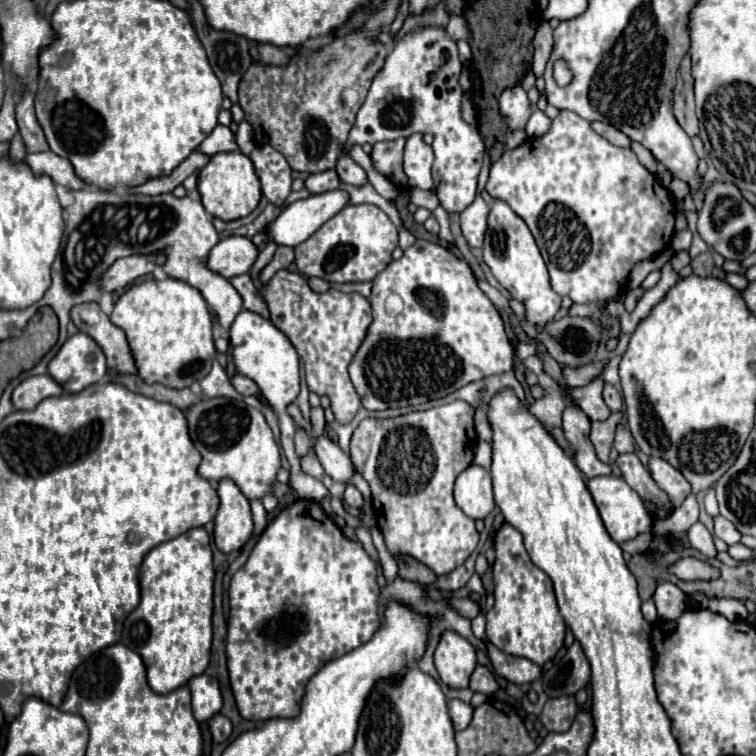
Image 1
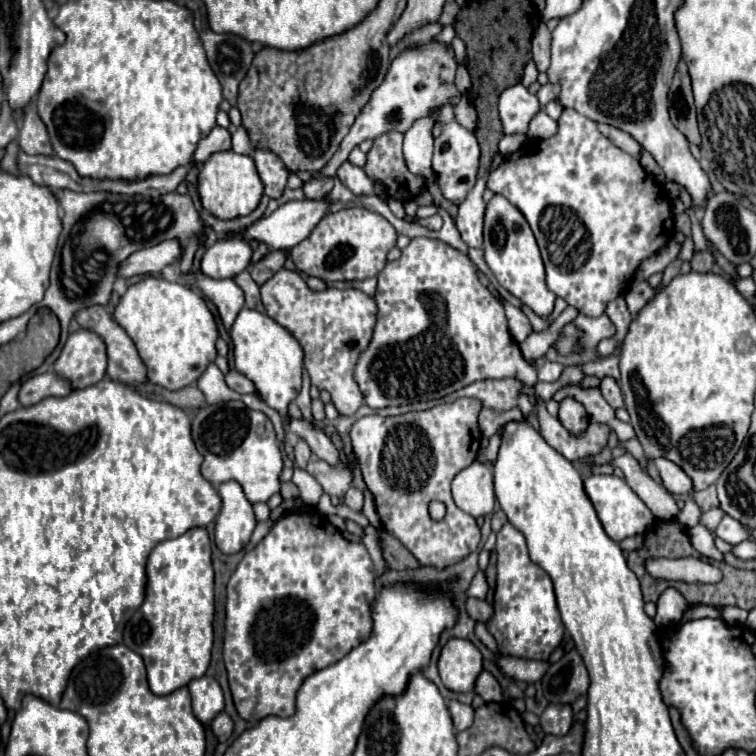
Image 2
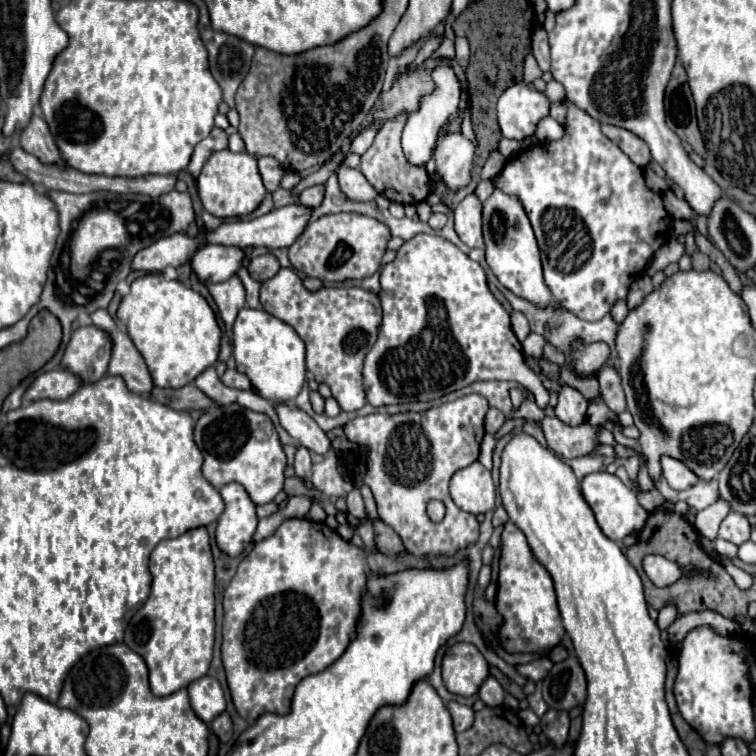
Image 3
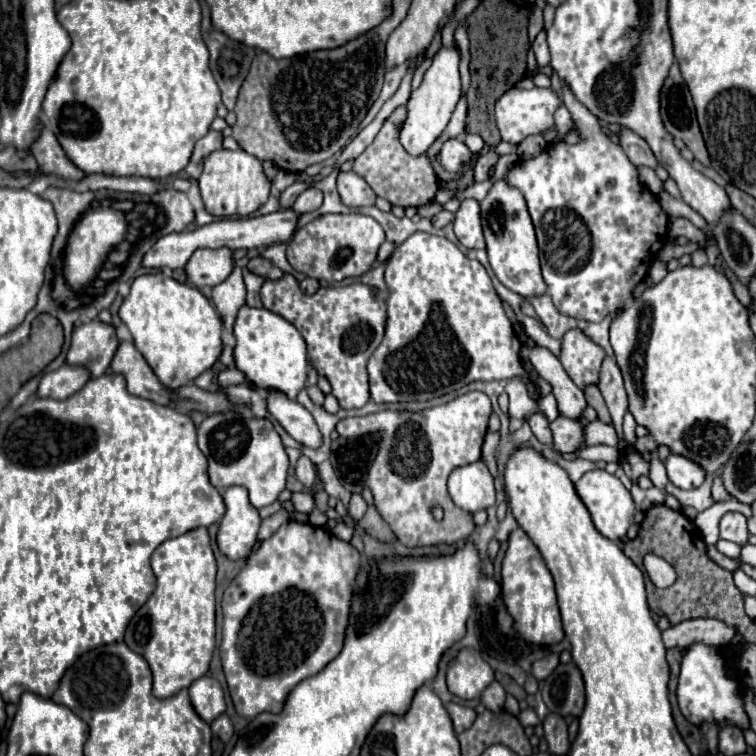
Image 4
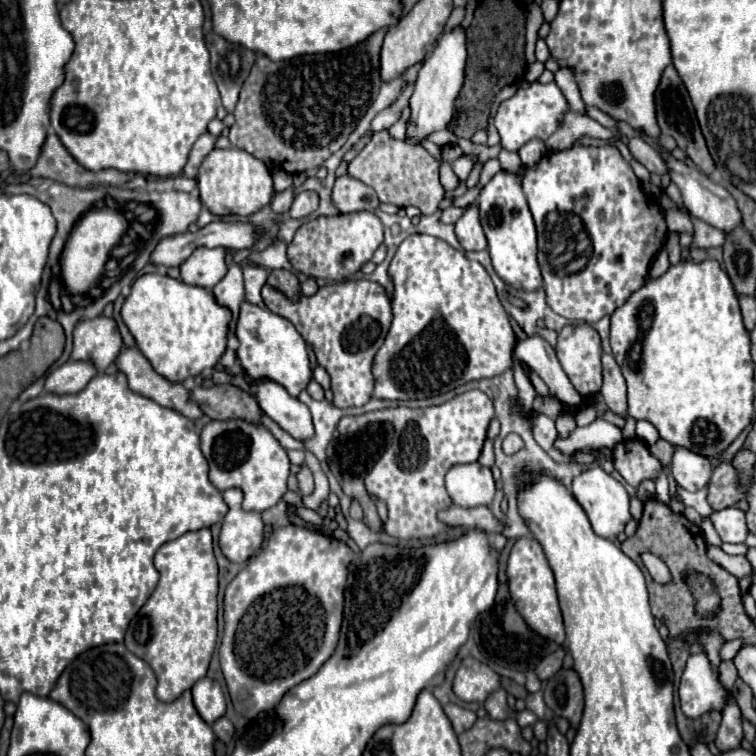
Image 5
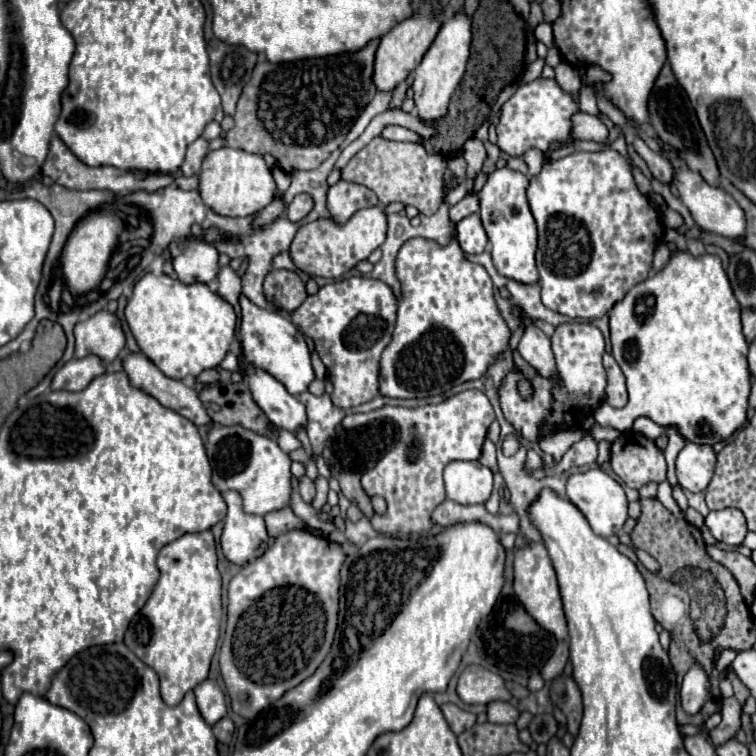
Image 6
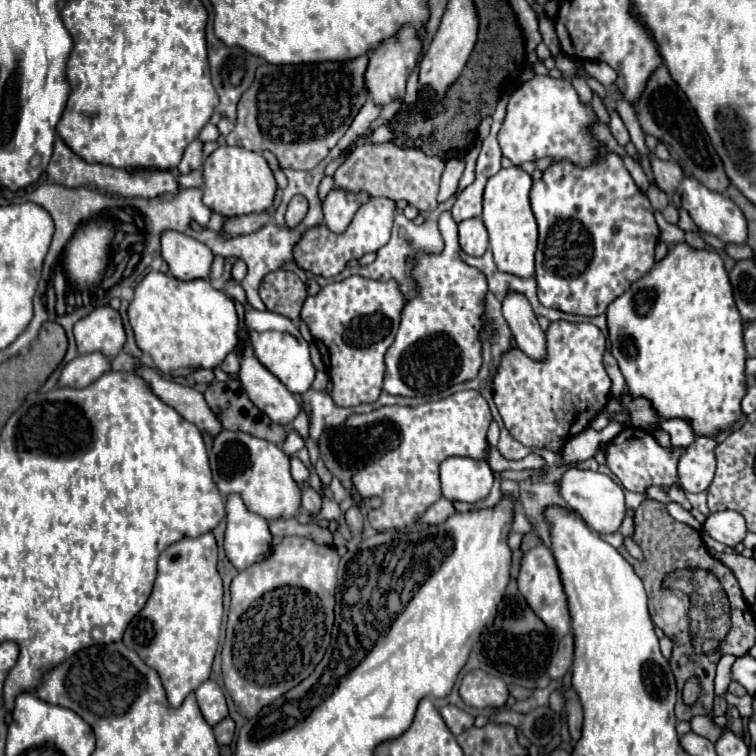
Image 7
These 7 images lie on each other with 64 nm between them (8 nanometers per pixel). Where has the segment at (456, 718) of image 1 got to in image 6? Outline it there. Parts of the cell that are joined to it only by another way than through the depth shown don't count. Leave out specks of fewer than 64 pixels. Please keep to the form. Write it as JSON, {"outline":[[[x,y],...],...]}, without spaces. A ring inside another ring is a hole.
{"outline":[[[442,704],[442,714],[444,714],[444,718],[450,724],[454,734],[460,734],[460,732],[472,728],[476,722],[476,714],[466,712],[466,710],[458,708],[456,704]]]}

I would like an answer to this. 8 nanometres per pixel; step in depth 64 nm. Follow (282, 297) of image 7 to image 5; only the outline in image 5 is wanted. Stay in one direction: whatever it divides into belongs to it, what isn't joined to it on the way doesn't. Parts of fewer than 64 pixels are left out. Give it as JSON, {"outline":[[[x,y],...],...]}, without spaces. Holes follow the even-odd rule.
{"outline":[[[272,270],[268,274],[268,284],[272,284],[274,288],[280,288],[290,298],[298,298],[300,296],[300,290],[296,288],[296,284],[298,284],[296,276],[290,274],[290,272],[286,272],[286,270]]]}

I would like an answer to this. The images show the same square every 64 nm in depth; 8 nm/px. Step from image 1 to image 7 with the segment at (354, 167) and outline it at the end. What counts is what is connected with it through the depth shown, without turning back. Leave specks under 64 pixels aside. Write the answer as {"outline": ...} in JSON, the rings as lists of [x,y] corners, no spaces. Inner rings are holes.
{"outline":[[[332,188],[330,194],[324,198],[324,224],[332,232],[344,232],[356,214],[356,210],[370,200],[370,194],[366,192],[348,192],[342,188]]]}

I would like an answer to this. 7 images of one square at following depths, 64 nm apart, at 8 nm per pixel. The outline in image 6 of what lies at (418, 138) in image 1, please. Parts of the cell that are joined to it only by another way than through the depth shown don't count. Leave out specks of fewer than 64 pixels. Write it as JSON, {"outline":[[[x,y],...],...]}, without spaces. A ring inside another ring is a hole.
{"outline":[[[456,12],[452,18],[446,18],[436,40],[432,42],[430,50],[426,52],[424,60],[414,70],[414,84],[412,84],[414,102],[416,102],[418,118],[424,124],[434,124],[442,116],[446,116],[450,98],[452,98],[454,90],[458,88],[458,84],[464,76],[464,70],[466,70],[466,62],[468,62],[468,54],[470,54],[470,42],[472,42],[472,22],[464,12]]]}

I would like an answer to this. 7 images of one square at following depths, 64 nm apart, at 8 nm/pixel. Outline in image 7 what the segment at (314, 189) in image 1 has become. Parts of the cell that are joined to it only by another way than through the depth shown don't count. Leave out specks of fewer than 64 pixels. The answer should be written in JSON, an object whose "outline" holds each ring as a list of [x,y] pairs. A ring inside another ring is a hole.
{"outline":[[[294,196],[286,210],[286,226],[294,228],[308,212],[308,200],[304,196]]]}

